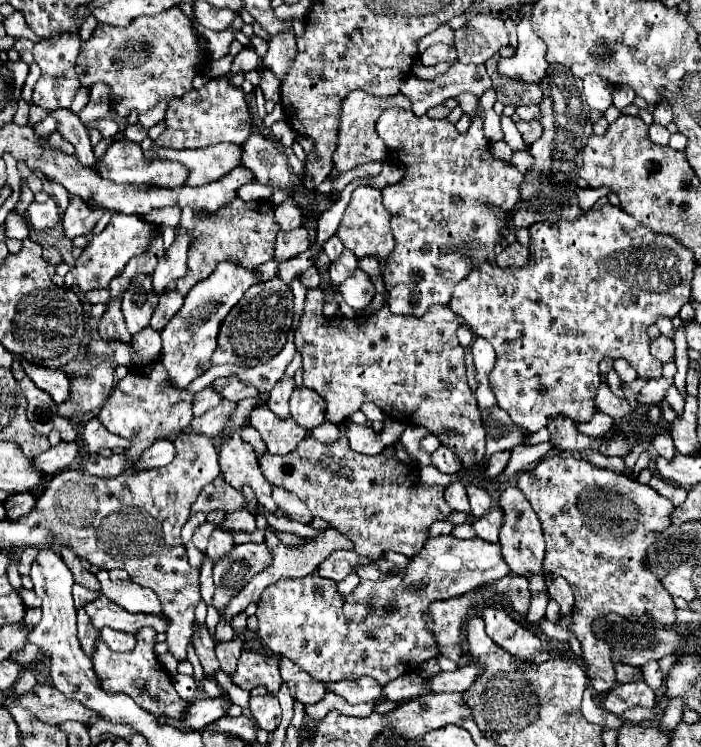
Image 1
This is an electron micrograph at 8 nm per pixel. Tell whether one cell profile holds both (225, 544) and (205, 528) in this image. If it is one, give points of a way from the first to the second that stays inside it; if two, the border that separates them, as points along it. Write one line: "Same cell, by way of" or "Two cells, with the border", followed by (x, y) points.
Two cells, with the border (205, 552), (205, 550), (207, 549), (209, 538), (213, 533), (214, 527)

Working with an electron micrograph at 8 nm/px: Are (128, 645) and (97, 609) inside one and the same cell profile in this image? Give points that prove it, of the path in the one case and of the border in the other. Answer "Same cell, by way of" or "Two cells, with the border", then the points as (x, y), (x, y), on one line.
Two cells, with the border (100, 630), (109, 627), (114, 631), (123, 631), (124, 633), (129, 633), (130, 635), (136, 636)

